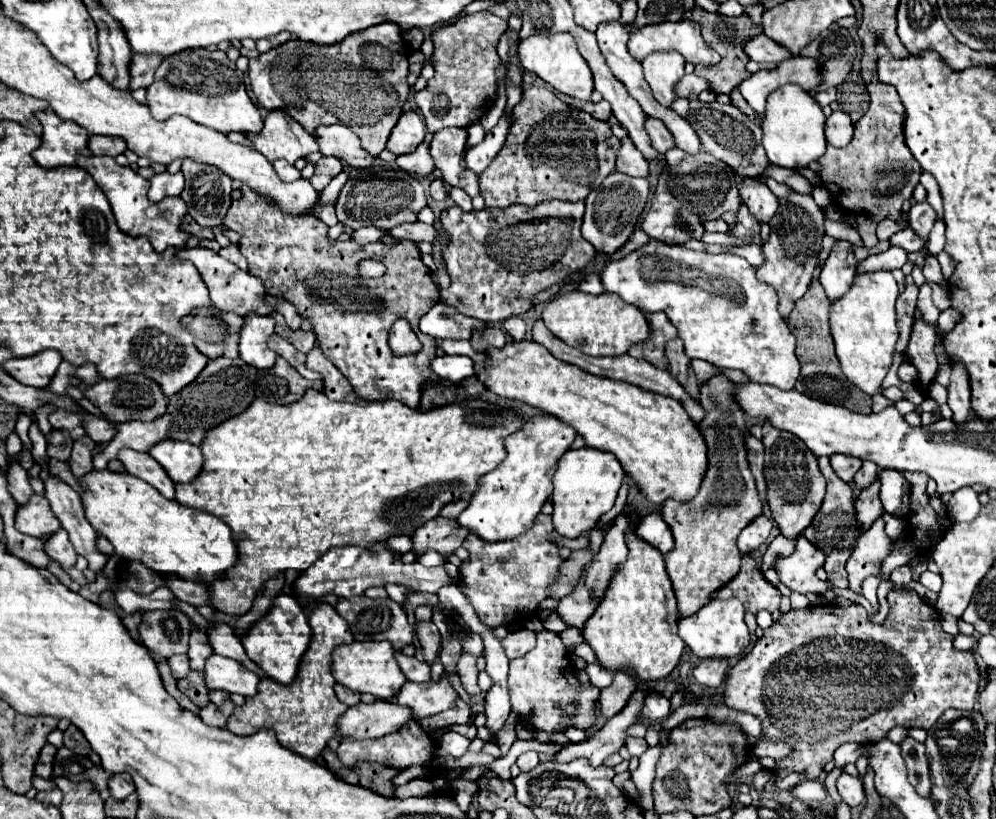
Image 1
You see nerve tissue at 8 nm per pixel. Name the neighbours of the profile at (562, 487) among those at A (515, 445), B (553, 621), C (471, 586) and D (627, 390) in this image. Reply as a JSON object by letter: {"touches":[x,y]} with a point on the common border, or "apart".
{"A":{"touches":[555,470]},"B":"apart","C":{"touches":[552,523]},"D":{"touches":[612,454]}}

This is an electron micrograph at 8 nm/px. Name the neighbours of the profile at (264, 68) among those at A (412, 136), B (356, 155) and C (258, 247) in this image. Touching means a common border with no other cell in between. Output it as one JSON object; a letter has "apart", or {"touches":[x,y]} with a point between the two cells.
{"A":{"touches":[393,126]},"B":{"touches":[352,132]},"C":"apart"}

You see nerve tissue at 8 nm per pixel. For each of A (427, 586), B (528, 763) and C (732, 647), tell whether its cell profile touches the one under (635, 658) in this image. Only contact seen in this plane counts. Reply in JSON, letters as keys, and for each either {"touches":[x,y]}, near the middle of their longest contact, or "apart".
{"A":"apart","B":"apart","C":{"touches":[679,636]}}

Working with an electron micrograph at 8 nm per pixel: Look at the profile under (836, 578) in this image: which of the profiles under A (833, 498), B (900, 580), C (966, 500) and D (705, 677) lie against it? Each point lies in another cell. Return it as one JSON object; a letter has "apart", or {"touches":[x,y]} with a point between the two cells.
{"A":{"touches":[839,549]},"B":"apart","C":"apart","D":"apart"}

